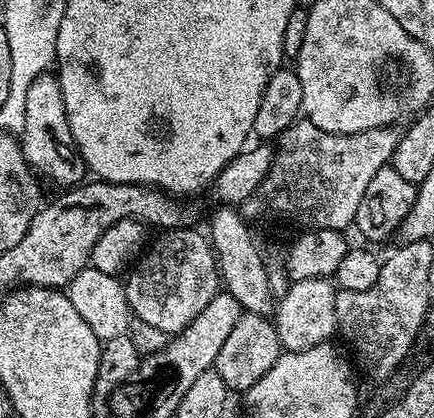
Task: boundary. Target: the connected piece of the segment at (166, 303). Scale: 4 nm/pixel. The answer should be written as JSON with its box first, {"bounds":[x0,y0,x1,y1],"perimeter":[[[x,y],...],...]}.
{"bounds":[124,228,220,336],"perimeter":[[[170,228],[159,233],[162,235],[155,242],[153,239],[149,243],[148,249],[135,261],[124,278],[126,299],[130,305],[131,315],[144,320],[146,324],[152,324],[152,328],[160,328],[160,332],[168,336],[179,334],[184,328],[188,328],[188,324],[200,312],[204,312],[204,308],[208,308],[208,300],[212,300],[220,290],[218,259],[209,237],[205,233],[197,234],[194,230],[186,229]]]}

